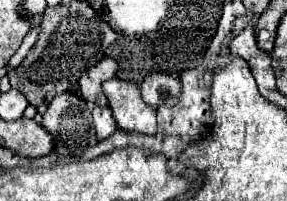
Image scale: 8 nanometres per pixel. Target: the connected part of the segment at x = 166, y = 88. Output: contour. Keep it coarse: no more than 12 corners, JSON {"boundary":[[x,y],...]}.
{"boundary":[[153,72],[143,80],[141,96],[151,108],[175,106],[181,82]]}

